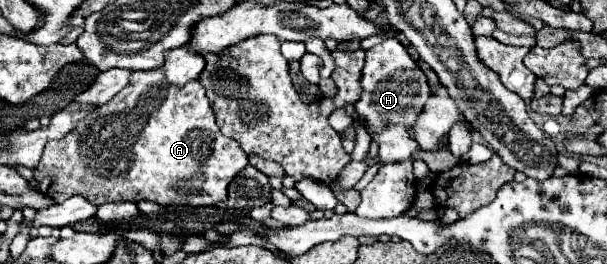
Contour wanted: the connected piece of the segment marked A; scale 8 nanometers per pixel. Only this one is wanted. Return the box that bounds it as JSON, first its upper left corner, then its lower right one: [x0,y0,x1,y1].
[33,69,249,207]

